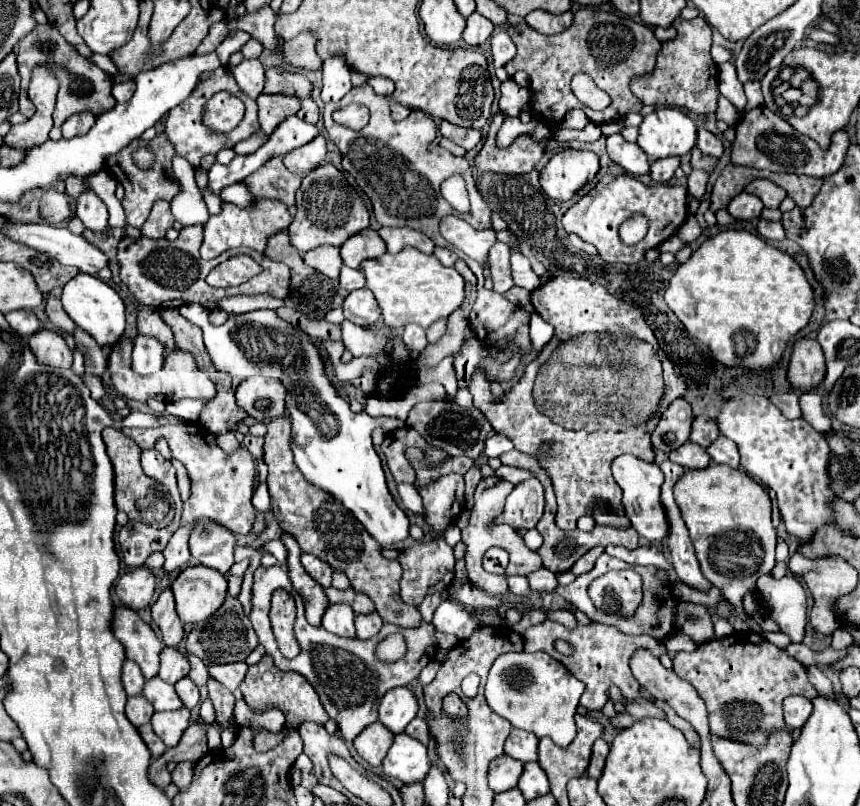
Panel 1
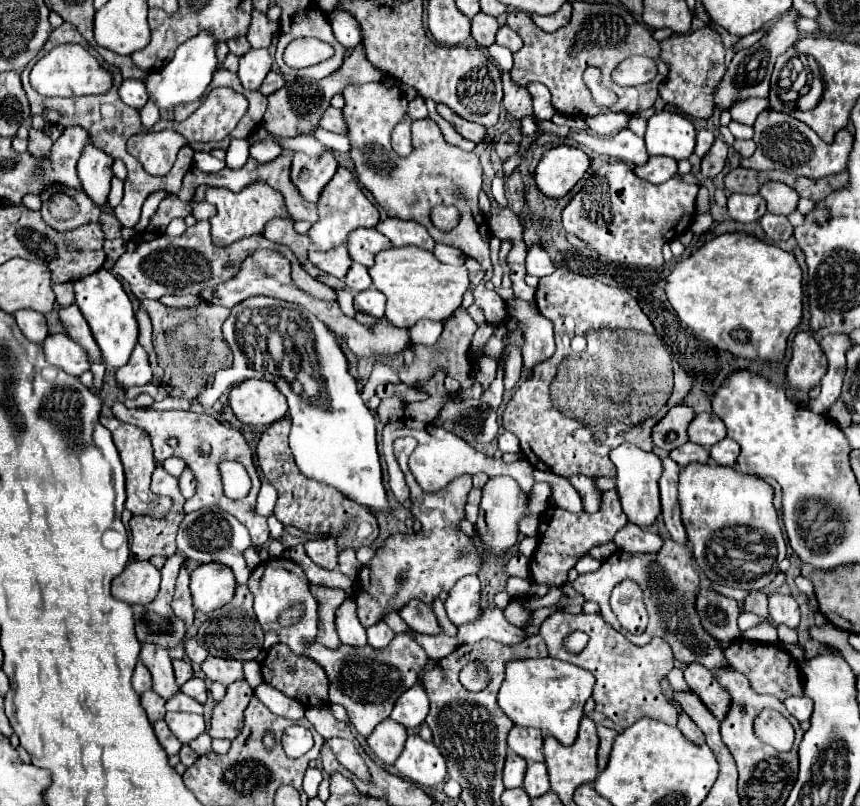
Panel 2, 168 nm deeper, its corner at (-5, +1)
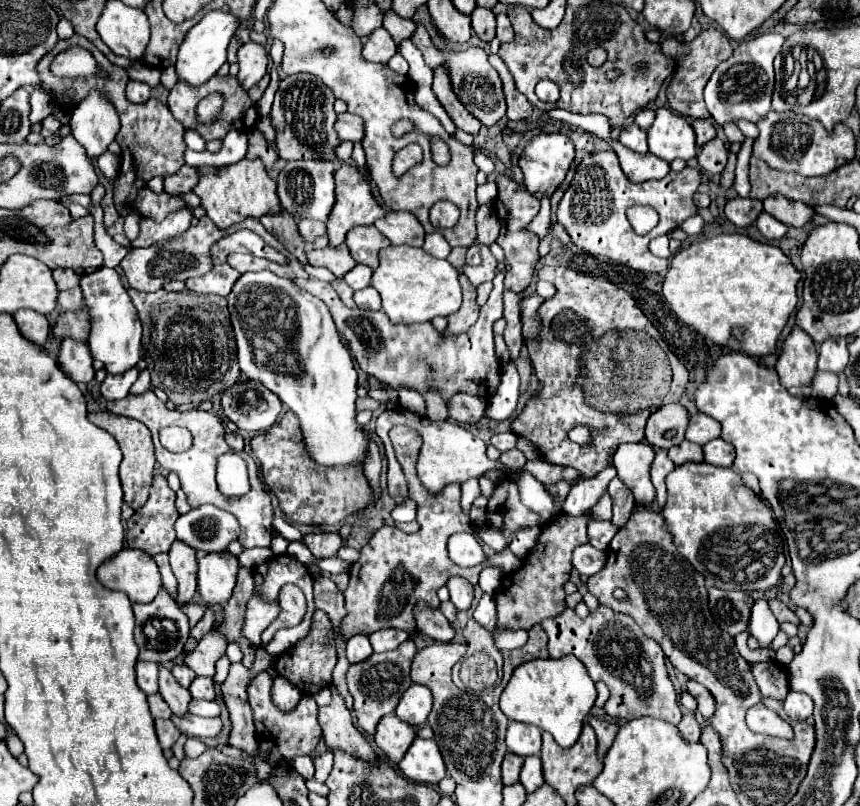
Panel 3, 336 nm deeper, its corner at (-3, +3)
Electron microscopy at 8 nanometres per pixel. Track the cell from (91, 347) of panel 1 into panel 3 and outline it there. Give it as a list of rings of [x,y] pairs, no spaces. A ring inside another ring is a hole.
[[[72,288],[66,292],[58,294],[58,306],[62,312],[78,312],[84,302],[82,302],[82,290],[80,288]]]

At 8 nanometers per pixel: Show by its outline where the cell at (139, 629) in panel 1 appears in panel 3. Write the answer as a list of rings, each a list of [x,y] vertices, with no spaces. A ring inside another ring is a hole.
[[[160,664],[160,674],[158,674],[158,694],[164,698],[164,702],[170,706],[174,714],[184,716],[188,702],[192,700],[188,688],[180,686],[172,672]]]

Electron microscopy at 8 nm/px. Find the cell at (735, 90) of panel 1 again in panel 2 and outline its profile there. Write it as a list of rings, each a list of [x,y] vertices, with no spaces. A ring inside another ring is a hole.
[[[750,98],[750,100],[744,100],[744,102],[736,102],[730,108],[730,114],[732,114],[732,120],[736,120],[740,124],[746,124],[746,126],[752,126],[754,120],[756,120],[756,114],[760,110],[766,110],[766,108],[768,108],[768,100]]]

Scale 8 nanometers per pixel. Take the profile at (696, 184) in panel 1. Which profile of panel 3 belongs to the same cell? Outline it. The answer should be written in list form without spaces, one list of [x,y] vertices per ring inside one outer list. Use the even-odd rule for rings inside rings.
[[[722,138],[710,140],[698,152],[698,164],[708,174],[720,174],[726,166],[726,158],[728,158],[728,150]]]

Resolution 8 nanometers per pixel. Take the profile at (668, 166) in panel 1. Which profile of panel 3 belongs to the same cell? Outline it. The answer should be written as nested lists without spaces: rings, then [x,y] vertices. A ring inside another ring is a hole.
[[[606,140],[614,152],[620,158],[620,166],[624,170],[624,174],[632,180],[632,182],[646,182],[646,180],[660,180],[670,172],[670,164],[664,162],[662,158],[656,158],[654,154],[636,154],[632,150],[628,150],[626,146],[620,146],[620,142],[616,140]]]

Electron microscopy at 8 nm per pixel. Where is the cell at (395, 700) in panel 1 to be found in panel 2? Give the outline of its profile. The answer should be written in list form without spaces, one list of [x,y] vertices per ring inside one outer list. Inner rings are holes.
[[[414,684],[396,700],[390,718],[400,722],[406,728],[416,728],[424,722],[424,718],[428,716],[428,710],[430,710],[430,702],[424,688],[420,684]]]

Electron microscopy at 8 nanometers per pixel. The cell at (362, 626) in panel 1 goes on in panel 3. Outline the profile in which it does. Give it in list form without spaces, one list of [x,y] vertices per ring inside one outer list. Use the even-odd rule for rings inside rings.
[[[376,630],[374,634],[370,634],[370,642],[374,652],[388,652],[398,648],[404,640],[408,640],[408,632],[404,630]]]

